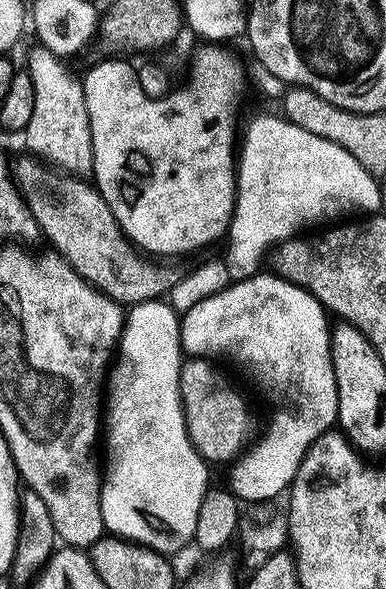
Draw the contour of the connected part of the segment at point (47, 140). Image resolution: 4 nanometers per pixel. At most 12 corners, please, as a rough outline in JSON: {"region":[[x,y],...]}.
{"region":[[34,46],[35,117],[23,139],[36,158],[93,174],[85,84]]}

